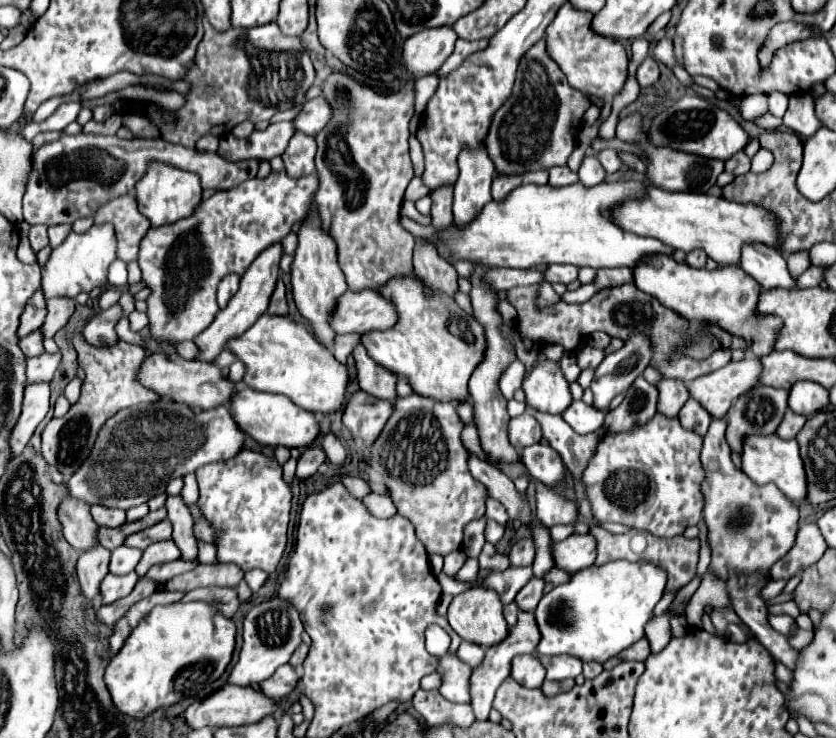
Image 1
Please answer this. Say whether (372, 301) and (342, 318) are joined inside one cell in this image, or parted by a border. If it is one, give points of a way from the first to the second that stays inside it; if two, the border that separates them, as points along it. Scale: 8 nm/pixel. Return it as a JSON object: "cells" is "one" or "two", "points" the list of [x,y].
{"cells":"one","points":[[348,302]]}

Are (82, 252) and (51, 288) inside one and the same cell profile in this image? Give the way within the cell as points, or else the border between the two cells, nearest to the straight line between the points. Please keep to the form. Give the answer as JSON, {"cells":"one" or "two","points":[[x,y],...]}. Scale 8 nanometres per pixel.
{"cells":"one","points":[[64,270]]}

